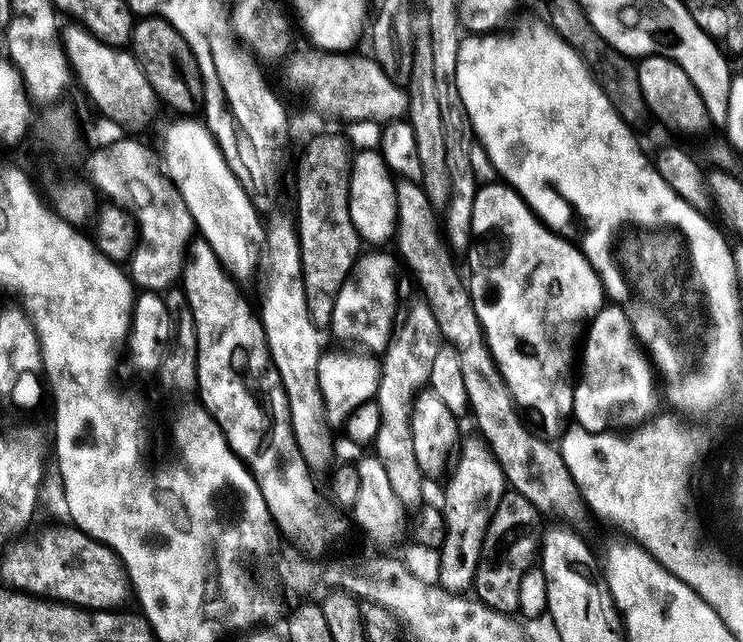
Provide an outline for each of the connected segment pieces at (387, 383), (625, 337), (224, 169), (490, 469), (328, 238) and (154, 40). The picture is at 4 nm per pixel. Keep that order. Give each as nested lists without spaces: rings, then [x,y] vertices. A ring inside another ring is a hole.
[[[417,298],[409,306],[408,313],[405,316],[403,313],[402,319],[395,325],[388,346],[382,353],[380,381],[374,397],[376,410],[380,414],[380,423],[376,425],[374,455],[386,468],[386,478],[390,480],[390,487],[398,496],[399,504],[405,509],[415,509],[421,503],[422,473],[415,462],[411,442],[412,402],[427,385],[430,366],[434,366],[434,357],[438,355],[441,343],[438,318],[434,318],[427,300]]]
[[[620,306],[601,308],[582,337],[578,379],[572,390],[571,419],[591,432],[628,430],[645,423],[656,408],[656,384],[647,359],[632,331],[629,313]]]
[[[172,118],[164,128],[164,133],[160,136],[160,156],[158,152],[158,163],[160,171],[167,176],[168,181],[182,194],[182,202],[186,202],[186,210],[190,210],[195,231],[218,254],[218,258],[223,262],[224,269],[228,275],[237,281],[245,282],[252,275],[257,275],[262,264],[262,245],[264,243],[264,224],[262,216],[256,213],[257,205],[246,194],[246,190],[234,178],[234,170],[226,162],[218,142],[210,134],[207,123],[200,118]]]
[[[477,435],[468,438],[463,437],[459,443],[455,460],[453,461],[450,473],[452,472],[444,490],[444,498],[440,501],[440,509],[444,524],[444,536],[452,536],[452,532],[480,532],[485,534],[488,527],[488,517],[491,509],[487,504],[490,501],[497,501],[504,495],[507,489],[507,480],[502,474],[502,468],[498,465],[492,451],[489,450],[485,441]]]
[[[317,134],[303,145],[300,169],[296,172],[296,212],[294,211],[300,234],[306,306],[314,326],[321,330],[331,325],[338,290],[349,279],[362,252],[360,235],[354,230],[354,222],[350,222],[348,144],[340,136],[324,135]]]
[[[146,16],[137,19],[132,26],[130,51],[136,61],[142,66],[146,78],[157,97],[164,100],[173,108],[176,114],[196,114],[201,111],[204,102],[204,87],[200,71],[196,65],[194,54],[190,54],[190,46],[170,26],[170,22],[160,19],[159,16]]]

